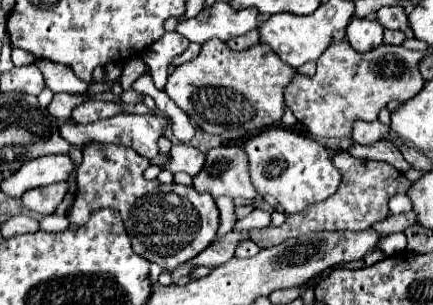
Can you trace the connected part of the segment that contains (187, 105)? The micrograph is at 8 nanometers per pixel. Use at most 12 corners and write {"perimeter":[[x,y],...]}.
{"perimeter":[[211,40],[165,92],[203,132],[269,128],[296,70]]}

